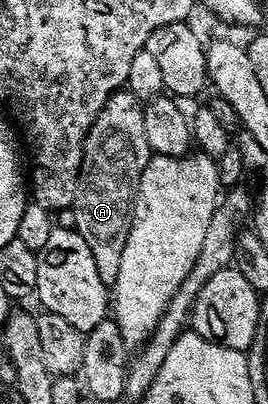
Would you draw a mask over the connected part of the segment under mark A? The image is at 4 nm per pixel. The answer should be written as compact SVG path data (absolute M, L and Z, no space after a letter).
M131 91L115 92L85 140L81 190L71 209L72 227L85 239L87 246L91 246L91 254L95 254L95 266L99 266L103 282L110 286L116 285L121 273L123 250L127 250L133 229L137 190L154 155L147 142L142 101Z

